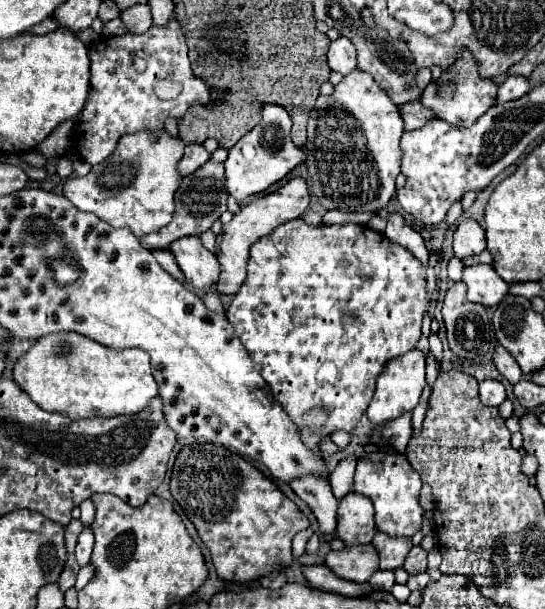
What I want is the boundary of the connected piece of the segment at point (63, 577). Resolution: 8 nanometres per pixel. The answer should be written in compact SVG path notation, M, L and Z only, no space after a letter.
M70 554L70 556L68 556L68 560L66 560L66 566L64 566L64 572L60 574L60 580L58 580L58 584L60 584L60 590L62 590L62 592L66 592L68 588L72 588L72 586L74 586L78 570L80 570L80 566L78 566L76 558Z

